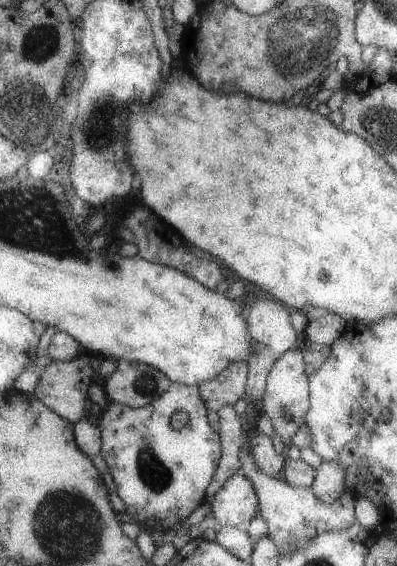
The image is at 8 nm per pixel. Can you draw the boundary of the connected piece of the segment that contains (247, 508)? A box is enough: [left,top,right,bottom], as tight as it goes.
[212,471,259,526]

